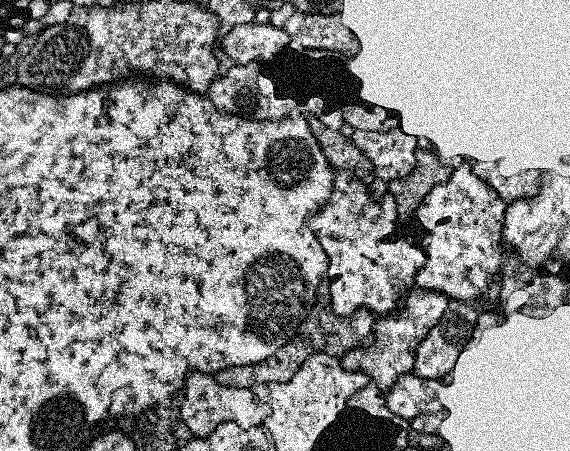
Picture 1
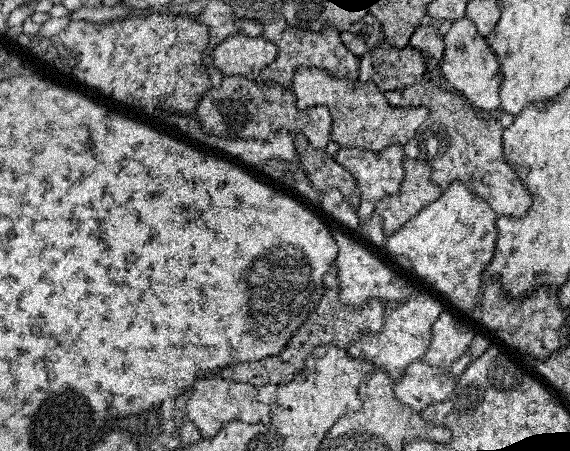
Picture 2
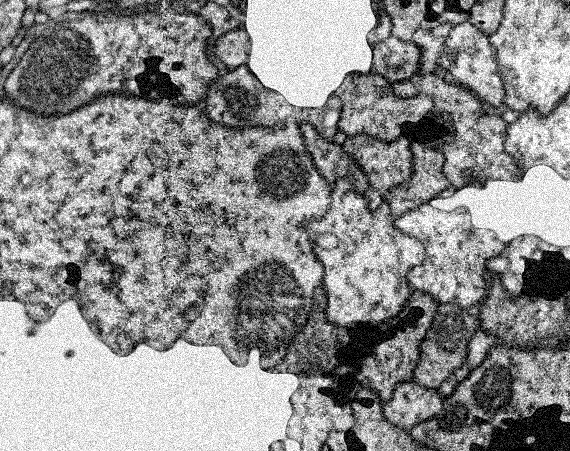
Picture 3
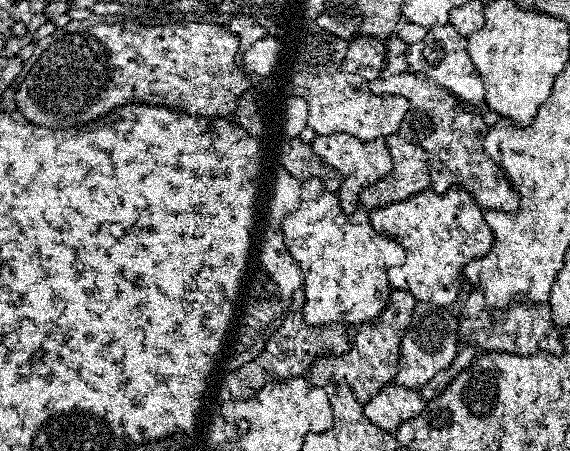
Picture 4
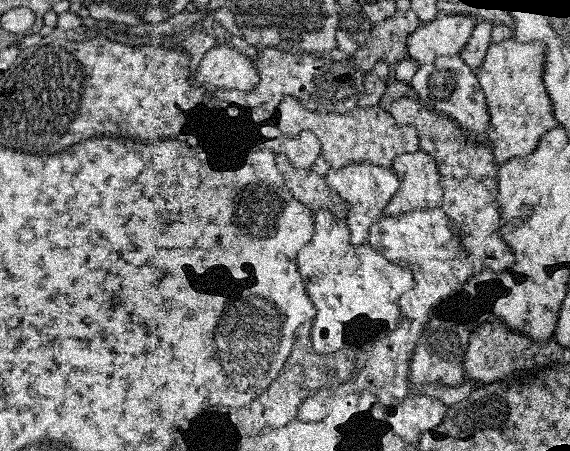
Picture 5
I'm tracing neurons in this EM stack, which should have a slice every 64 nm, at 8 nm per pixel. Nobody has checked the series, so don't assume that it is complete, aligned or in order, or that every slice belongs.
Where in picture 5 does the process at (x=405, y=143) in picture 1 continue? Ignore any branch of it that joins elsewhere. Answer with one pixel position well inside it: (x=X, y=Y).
(x=367, y=189)

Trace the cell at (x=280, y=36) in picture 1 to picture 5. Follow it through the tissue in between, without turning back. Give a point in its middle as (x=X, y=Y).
(x=225, y=68)

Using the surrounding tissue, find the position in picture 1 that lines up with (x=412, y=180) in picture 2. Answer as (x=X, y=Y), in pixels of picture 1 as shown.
(x=421, y=167)

